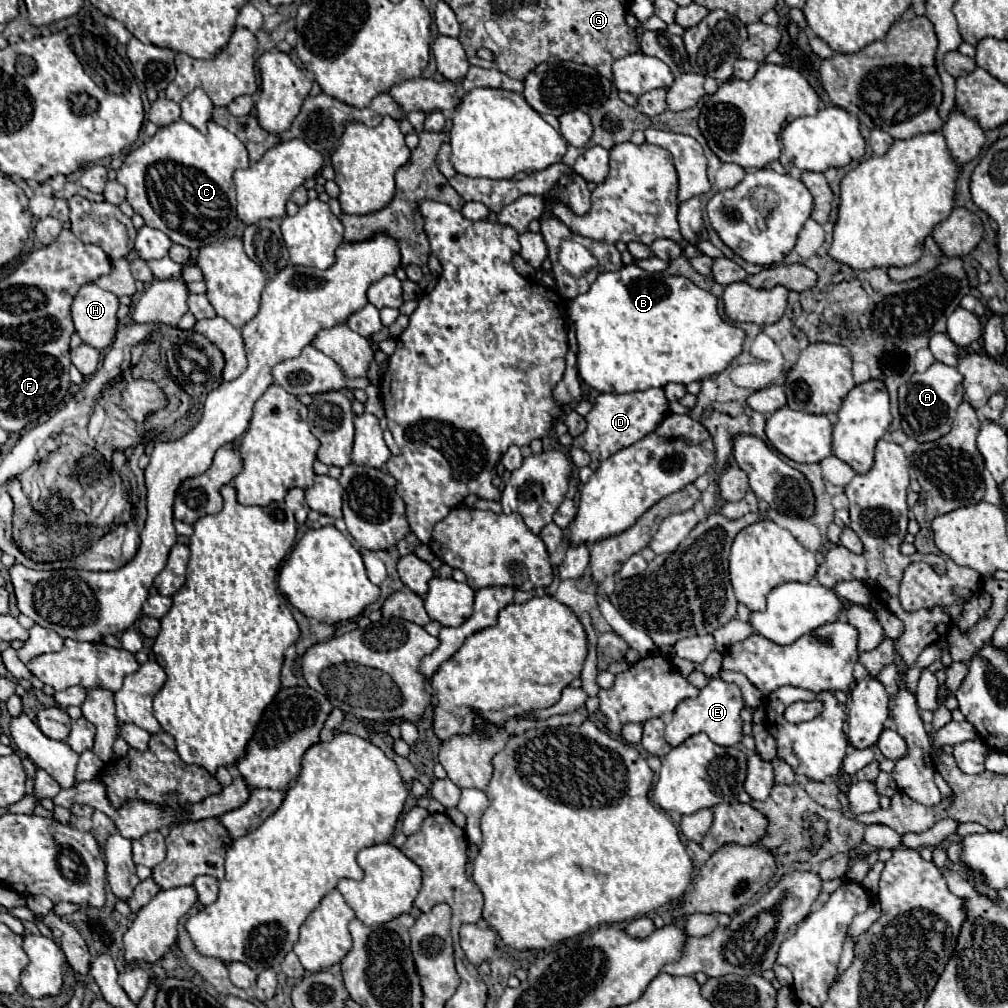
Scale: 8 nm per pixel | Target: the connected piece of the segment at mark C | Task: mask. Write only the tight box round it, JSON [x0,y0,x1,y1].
[118,121,250,251]

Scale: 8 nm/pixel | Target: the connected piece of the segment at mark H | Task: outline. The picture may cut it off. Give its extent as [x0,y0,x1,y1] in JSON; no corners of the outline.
[72,283,118,349]

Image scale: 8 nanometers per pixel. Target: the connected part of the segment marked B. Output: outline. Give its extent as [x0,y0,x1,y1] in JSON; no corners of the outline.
[568,265,746,393]

